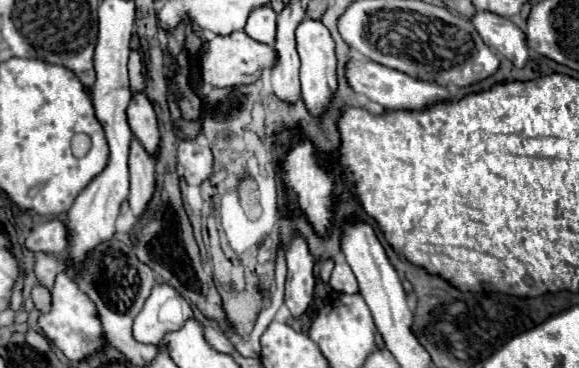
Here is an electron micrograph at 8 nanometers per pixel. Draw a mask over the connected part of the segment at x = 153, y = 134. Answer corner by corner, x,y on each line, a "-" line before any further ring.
145,92
133,94
131,104
127,108
127,120
133,130
133,136
139,138
139,142
145,146
149,154
155,154
159,146
159,128
153,106

